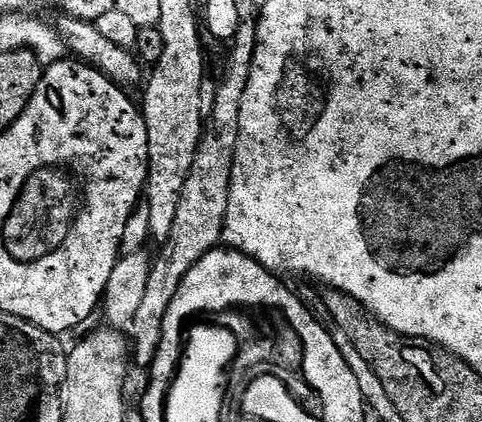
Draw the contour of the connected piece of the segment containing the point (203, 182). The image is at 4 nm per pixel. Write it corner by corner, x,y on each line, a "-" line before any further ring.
245,19
237,27
235,40
230,42
231,54
227,57
227,70
224,71
223,78
215,89
215,98
212,101
210,98
209,120
203,130
203,137
199,140
189,179
185,179
185,191
181,191
181,203
177,205
177,219
173,219
173,231
169,231
169,239
162,242
160,249
163,250
160,251
159,258
157,256
154,258
141,308
137,310
137,315
129,326
134,360
136,357
143,365
149,364
154,359
159,344
165,340
163,332
165,315
169,311
169,303
173,303
177,291
183,286
185,275
189,275
189,271
193,271
196,263
223,241
223,230
227,228
235,148
239,142
241,99
249,83
257,43
255,26
254,20

